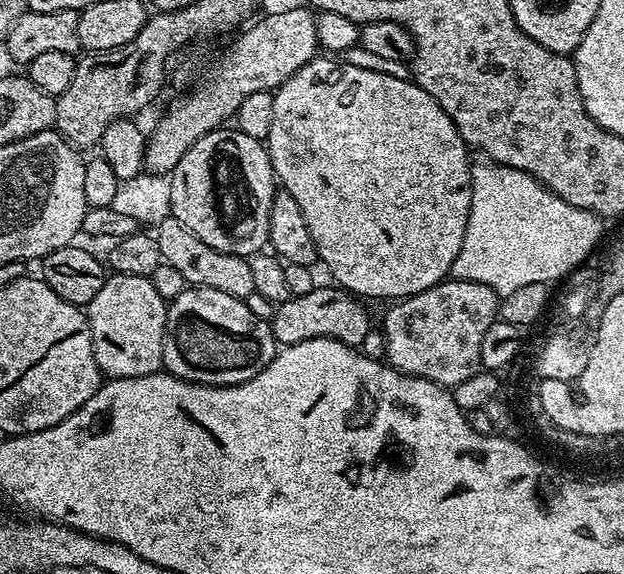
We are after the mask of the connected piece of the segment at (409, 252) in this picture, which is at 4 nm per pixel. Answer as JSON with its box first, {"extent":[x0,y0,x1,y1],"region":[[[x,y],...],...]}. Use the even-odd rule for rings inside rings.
{"extent":[264,56,472,300],"region":[[[315,56],[308,64],[304,64],[304,68],[288,76],[288,80],[284,80],[284,84],[273,91],[273,95],[272,128],[268,128],[264,145],[270,154],[275,179],[280,183],[281,189],[286,190],[288,196],[293,196],[296,204],[300,204],[300,212],[304,212],[308,232],[312,232],[312,240],[316,240],[321,265],[326,265],[331,276],[335,278],[331,279],[341,289],[349,290],[351,294],[363,300],[410,298],[432,288],[437,282],[447,281],[452,264],[460,252],[460,244],[464,244],[464,232],[468,228],[468,212],[472,204],[472,154],[444,108],[440,108],[440,104],[436,104],[436,100],[432,100],[432,96],[410,78],[396,80],[396,76],[368,72],[368,68],[356,68],[334,56]]]}

